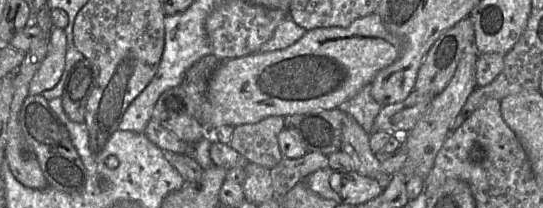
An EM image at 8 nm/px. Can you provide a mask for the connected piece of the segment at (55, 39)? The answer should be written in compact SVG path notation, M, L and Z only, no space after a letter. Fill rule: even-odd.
M53 26L50 30L48 52L30 82L30 95L41 95L43 91L58 84L64 72L67 49L64 30Z

